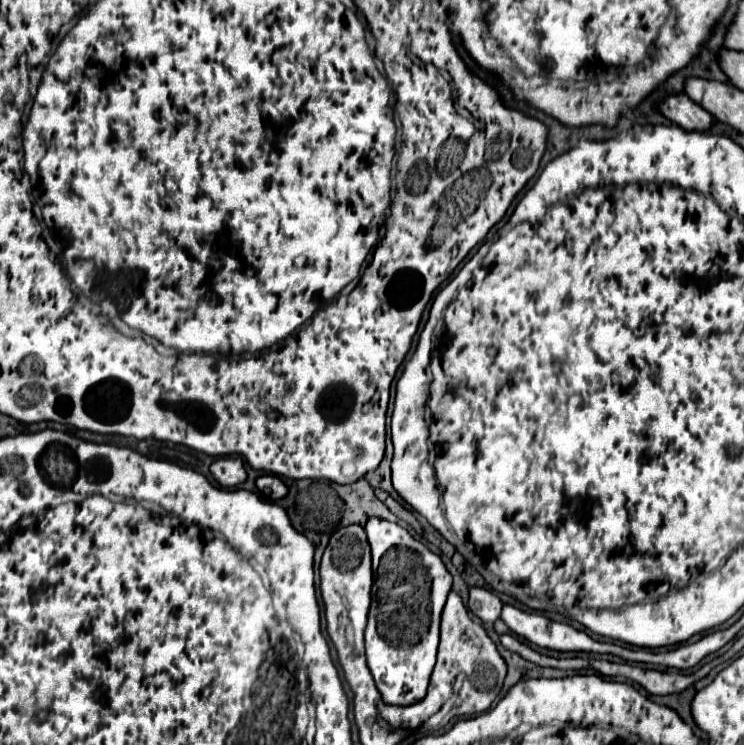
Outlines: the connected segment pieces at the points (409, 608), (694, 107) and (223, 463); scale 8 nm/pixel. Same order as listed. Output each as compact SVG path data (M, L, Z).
M370 517L364 529L368 533L368 543L372 547L372 569L374 569L372 607L366 627L366 661L374 675L376 687L386 703L412 705L426 695L428 679L436 663L440 613L446 603L446 595L452 587L452 575L444 567L442 559L436 553L432 553L426 545L416 541L404 527L390 523L382 517Z
M676 93L666 97L660 105L658 111L674 121L676 125L688 129L688 131L706 131L712 125L712 115L704 111L698 103L690 101L684 93Z
M220 457L210 465L212 477L222 485L222 487L236 487L246 479L244 463L238 457Z

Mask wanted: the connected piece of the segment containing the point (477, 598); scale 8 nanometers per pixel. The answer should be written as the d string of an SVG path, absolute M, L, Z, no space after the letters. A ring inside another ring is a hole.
M470 587L470 611L486 623L494 623L500 617L502 601L496 593L484 587Z

